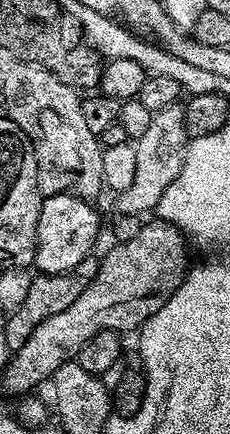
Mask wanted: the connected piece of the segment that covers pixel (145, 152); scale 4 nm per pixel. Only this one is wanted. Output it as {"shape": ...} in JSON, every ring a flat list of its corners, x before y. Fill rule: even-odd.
{"shape":[[181,105,167,106,153,113,148,131,135,139,135,172,130,188,116,195,117,215,145,215,146,211,157,209,163,192,181,172,184,163,183,152,187,147,188,133,186,112]]}

